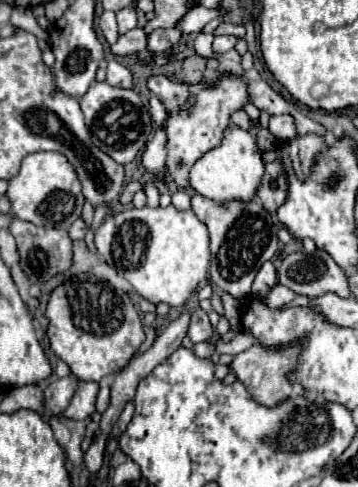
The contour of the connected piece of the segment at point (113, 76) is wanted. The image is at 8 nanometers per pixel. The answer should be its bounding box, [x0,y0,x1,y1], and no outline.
[107,61,131,89]

